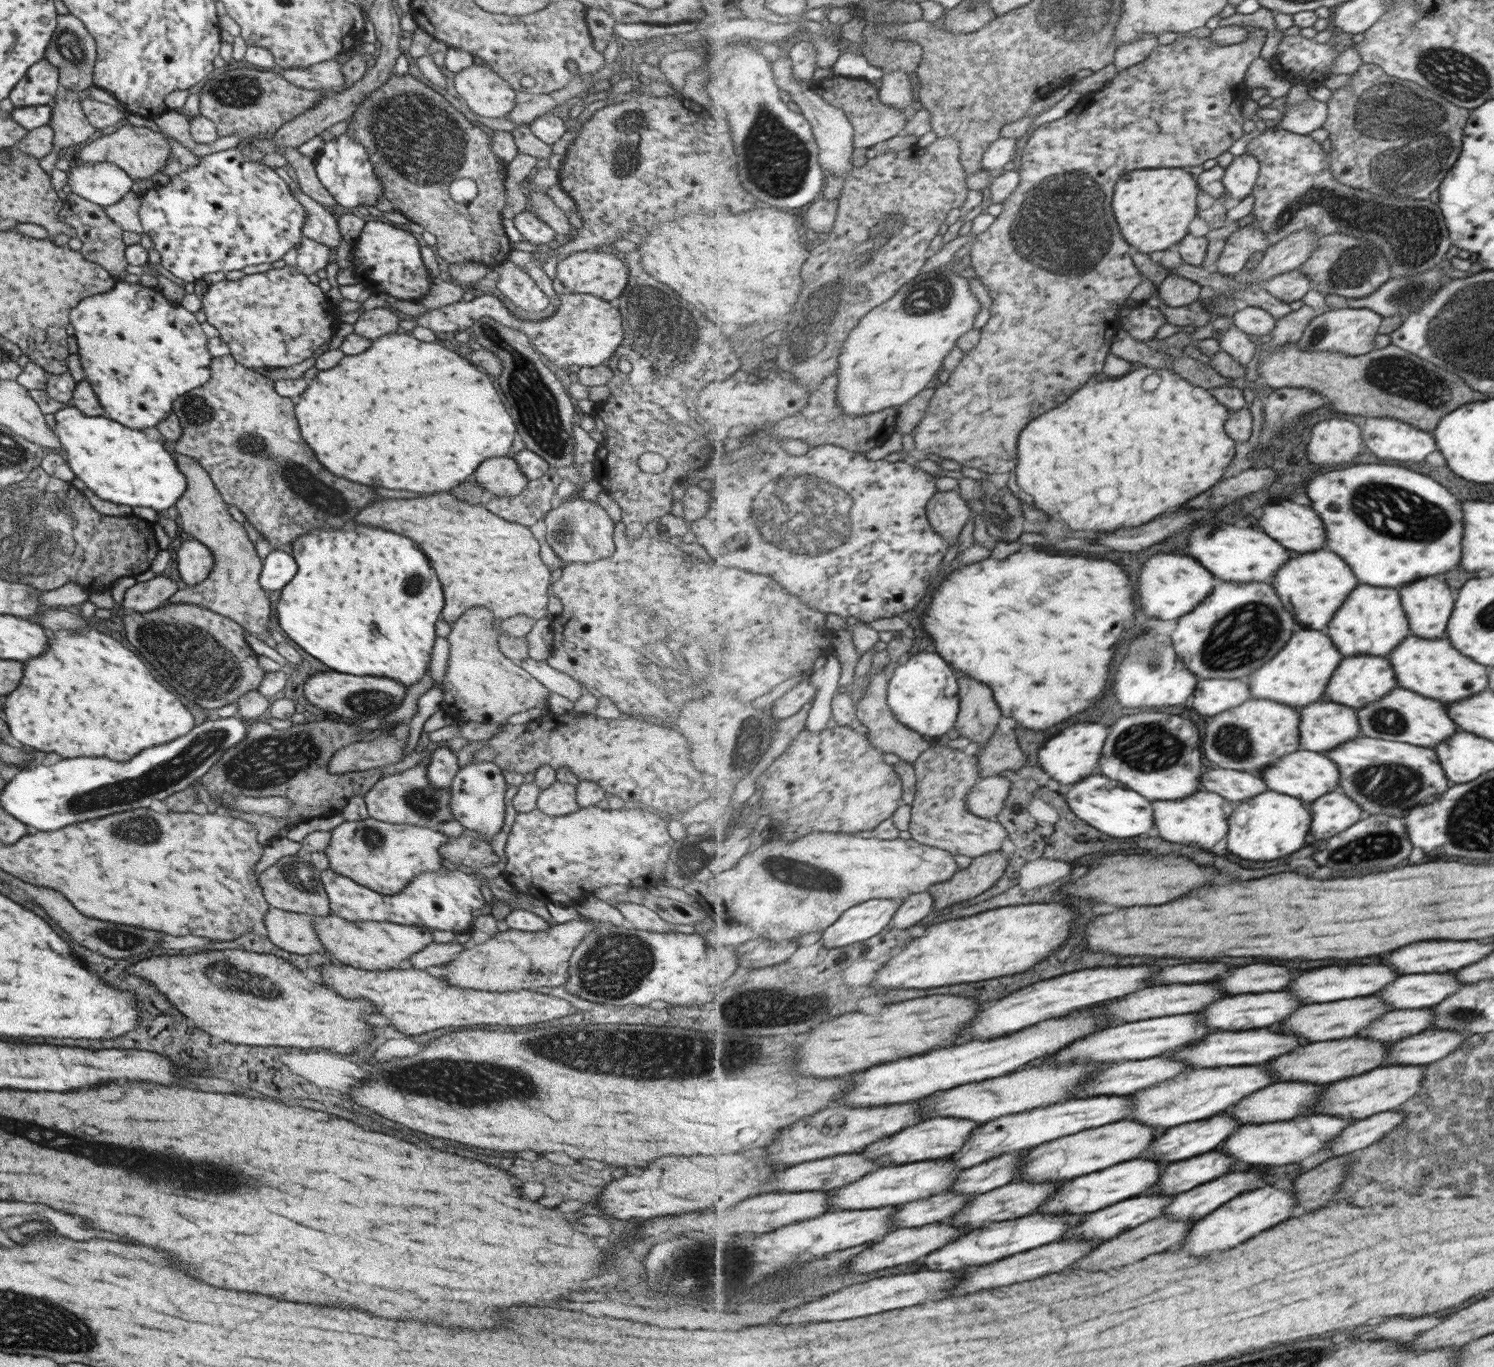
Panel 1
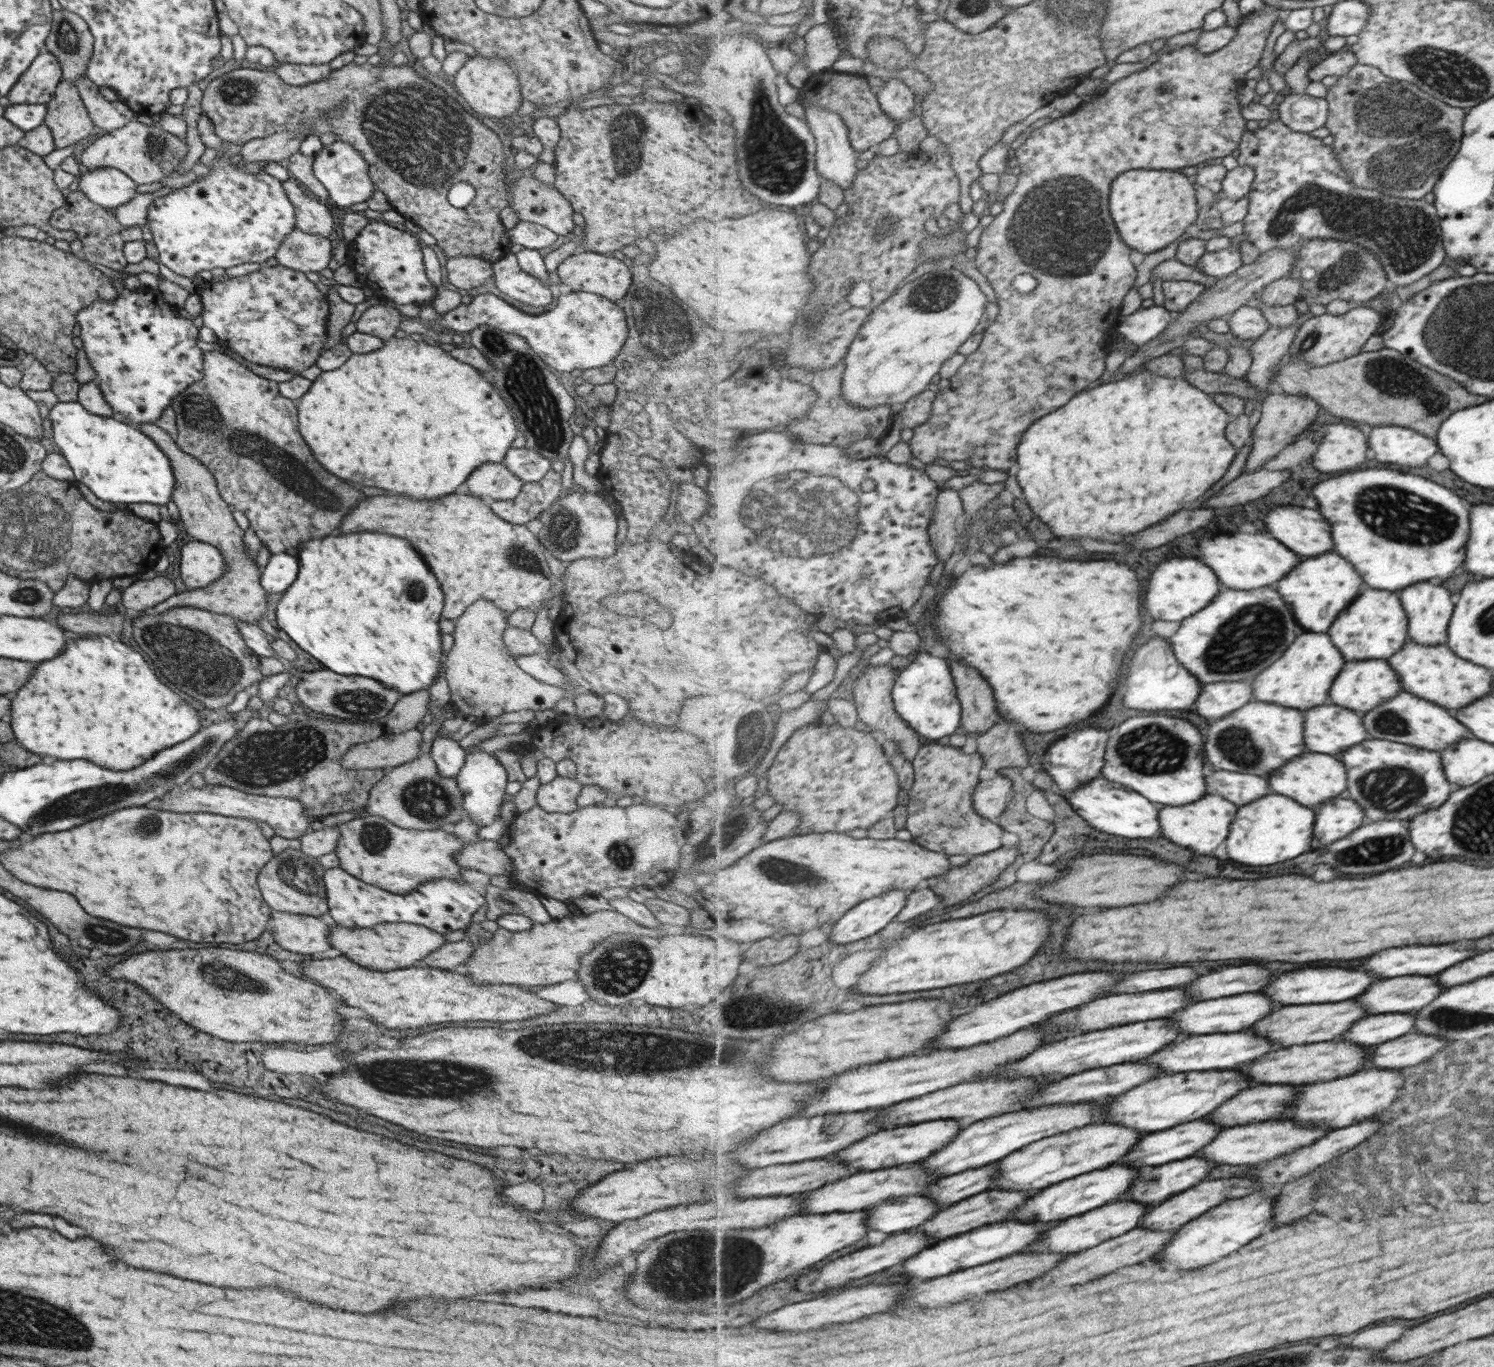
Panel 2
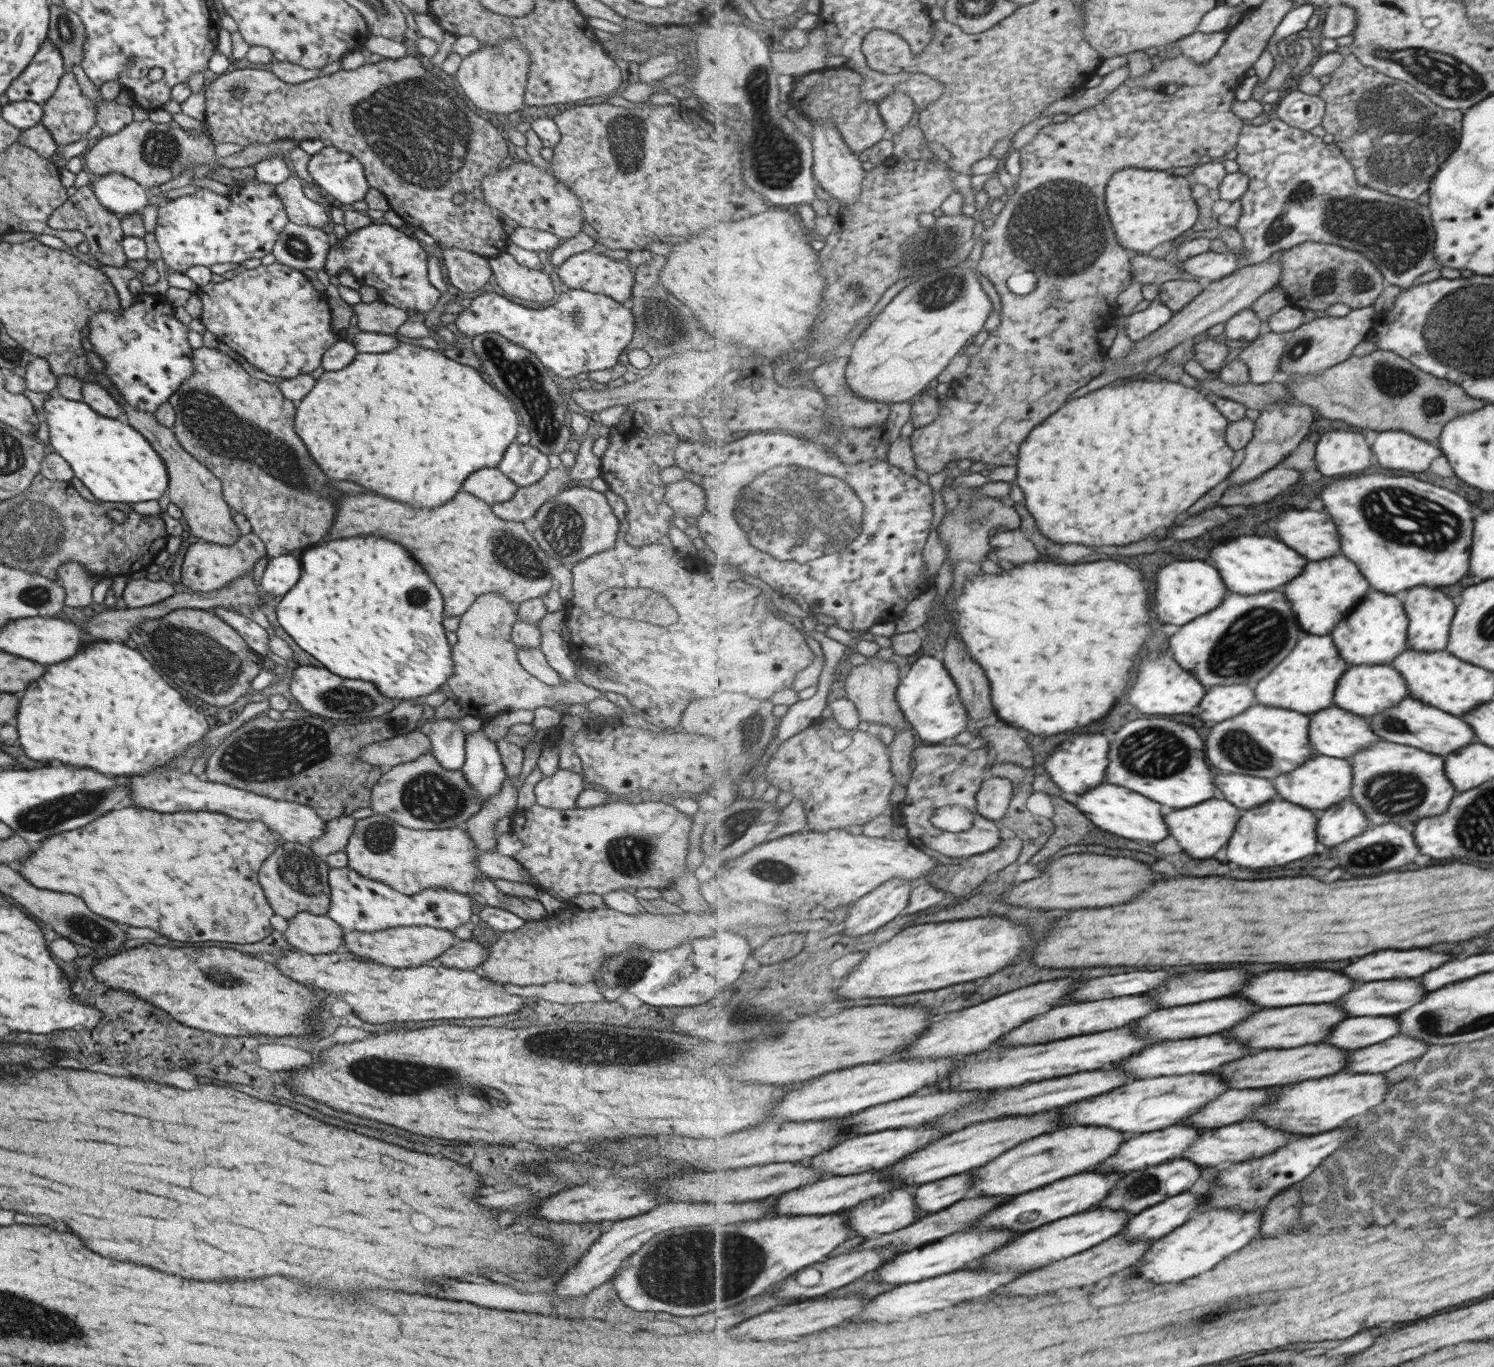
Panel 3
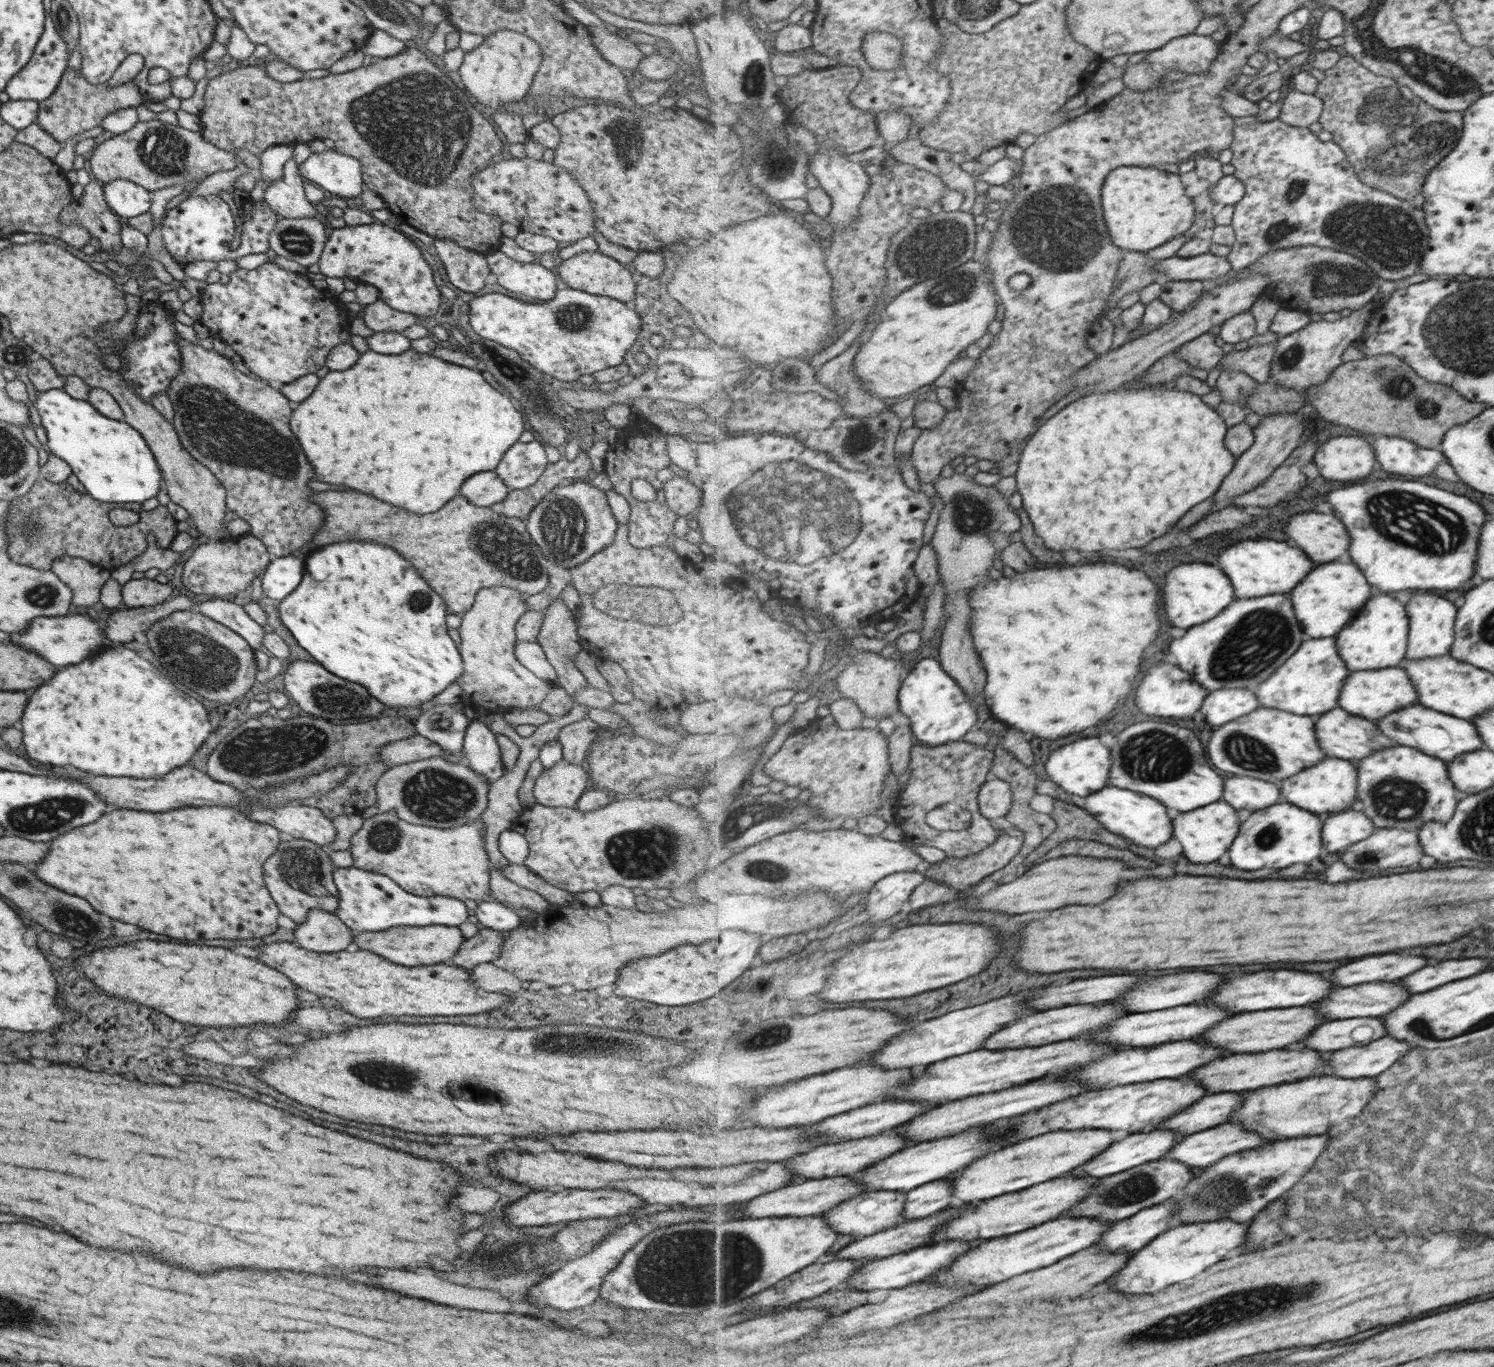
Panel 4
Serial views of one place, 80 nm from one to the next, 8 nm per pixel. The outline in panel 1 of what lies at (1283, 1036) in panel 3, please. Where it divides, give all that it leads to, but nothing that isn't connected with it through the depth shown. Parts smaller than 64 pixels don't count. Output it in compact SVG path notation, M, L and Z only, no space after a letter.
M1373 996L1367 998L1351 998L1345 1002L1327 1002L1327 1004L1311 1004L1303 1006L1299 1012L1295 1010L1289 1018L1269 1026L1273 1032L1283 1032L1283 1034L1297 1034L1301 1038L1307 1038L1309 1042L1323 1042L1323 1040L1339 1040L1339 1038L1349 1038L1359 1034L1359 1030L1365 1030L1369 1022L1375 1022L1377 1016L1385 1014L1389 1008Z

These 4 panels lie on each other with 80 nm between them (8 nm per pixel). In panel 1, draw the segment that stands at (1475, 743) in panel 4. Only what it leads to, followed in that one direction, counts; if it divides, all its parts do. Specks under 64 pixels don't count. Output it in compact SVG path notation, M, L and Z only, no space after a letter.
M1393 688L1390 692L1393 694L1389 694L1387 698L1381 698L1381 702L1373 702L1373 706L1359 710L1361 730L1365 730L1365 736L1433 748L1457 730L1455 724L1447 718L1445 708L1437 700L1423 698L1403 688Z

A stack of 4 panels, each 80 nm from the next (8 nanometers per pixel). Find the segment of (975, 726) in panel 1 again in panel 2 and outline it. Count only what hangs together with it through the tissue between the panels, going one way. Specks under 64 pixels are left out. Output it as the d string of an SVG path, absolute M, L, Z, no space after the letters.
M959 660L951 661L962 704L963 732L967 735L987 733L997 723L1003 722L995 704L993 688L973 666L965 666Z

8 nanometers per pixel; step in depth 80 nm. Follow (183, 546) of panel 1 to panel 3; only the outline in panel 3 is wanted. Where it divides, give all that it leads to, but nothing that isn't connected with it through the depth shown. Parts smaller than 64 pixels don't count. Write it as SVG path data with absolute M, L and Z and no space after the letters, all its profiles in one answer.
M250 532L240 536L229 546L211 545L210 542L197 541L187 547L181 562L180 580L183 586L193 592L212 592L224 588L226 584L236 580L243 573L251 573L251 569L261 557L266 556L262 541Z

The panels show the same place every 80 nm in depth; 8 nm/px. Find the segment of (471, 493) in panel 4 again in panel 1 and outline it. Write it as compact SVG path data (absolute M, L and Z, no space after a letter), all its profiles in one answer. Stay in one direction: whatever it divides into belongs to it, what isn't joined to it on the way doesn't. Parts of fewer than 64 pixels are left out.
M510 454L487 458L477 465L471 475L476 484L495 497L519 495L528 481Z

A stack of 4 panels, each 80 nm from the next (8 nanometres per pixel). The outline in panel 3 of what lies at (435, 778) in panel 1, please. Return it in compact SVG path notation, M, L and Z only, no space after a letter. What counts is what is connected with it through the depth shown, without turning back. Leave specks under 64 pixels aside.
M428 712L420 720L416 730L429 740L429 753L445 770L457 770L464 763L464 735L456 718L437 719Z

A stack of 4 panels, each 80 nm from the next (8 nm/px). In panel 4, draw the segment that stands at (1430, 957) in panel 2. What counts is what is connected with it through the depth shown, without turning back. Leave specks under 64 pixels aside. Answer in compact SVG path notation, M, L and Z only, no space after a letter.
M1379 954L1341 966L1329 974L1337 986L1355 986L1365 982L1391 982L1425 966L1421 956L1393 956Z

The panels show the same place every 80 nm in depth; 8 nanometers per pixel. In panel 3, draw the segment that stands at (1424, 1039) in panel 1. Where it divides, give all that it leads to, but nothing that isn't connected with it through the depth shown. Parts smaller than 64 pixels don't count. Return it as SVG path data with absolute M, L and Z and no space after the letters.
M1397 1034L1389 1040L1363 1050L1351 1050L1347 1072L1355 1074L1387 1073L1405 1061L1417 1060L1429 1046L1411 1035Z

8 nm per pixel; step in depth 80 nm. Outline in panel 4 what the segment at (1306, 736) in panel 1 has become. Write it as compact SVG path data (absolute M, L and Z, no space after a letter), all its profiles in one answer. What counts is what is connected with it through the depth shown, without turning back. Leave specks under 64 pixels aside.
M1343 708L1331 710L1329 714L1323 714L1317 722L1317 738L1321 740L1321 746L1327 750L1329 756L1337 756L1337 758L1345 758L1347 761L1363 760L1371 754L1375 754L1377 750L1395 746L1396 742L1387 738L1379 732L1375 722L1369 722L1361 716L1353 716L1349 712L1345 712Z

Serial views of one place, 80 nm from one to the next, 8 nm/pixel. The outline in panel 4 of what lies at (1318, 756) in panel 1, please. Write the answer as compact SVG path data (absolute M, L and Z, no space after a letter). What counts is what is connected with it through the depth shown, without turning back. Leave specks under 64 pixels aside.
M1327 758L1307 768L1305 772L1296 774L1293 778L1287 778L1280 784L1282 800L1293 803L1305 810L1317 812L1317 814L1333 814L1352 808L1358 800L1358 788L1360 785L1359 766L1354 761L1343 760L1342 758Z

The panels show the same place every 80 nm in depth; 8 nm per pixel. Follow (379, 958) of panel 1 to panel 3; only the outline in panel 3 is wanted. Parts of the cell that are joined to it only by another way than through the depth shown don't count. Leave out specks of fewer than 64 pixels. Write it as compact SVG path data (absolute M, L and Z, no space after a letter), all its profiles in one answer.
M394 926L375 932L345 932L342 945L351 954L368 958L370 961L393 968L413 968L425 965L443 954L456 941L452 931L430 926Z

